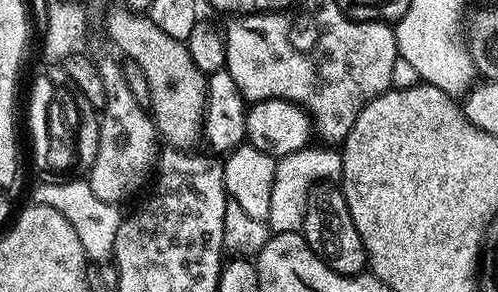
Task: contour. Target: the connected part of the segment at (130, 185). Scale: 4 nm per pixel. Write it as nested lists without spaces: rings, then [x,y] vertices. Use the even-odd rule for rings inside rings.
[[[99,55],[95,57],[95,62],[98,74],[102,74],[102,84],[106,86],[107,101],[100,116],[98,154],[91,168],[87,169],[86,181],[103,202],[119,205],[120,200],[134,195],[140,187],[143,189],[149,183],[156,167],[158,133],[149,109],[140,104],[130,90],[124,64],[112,56]]]

